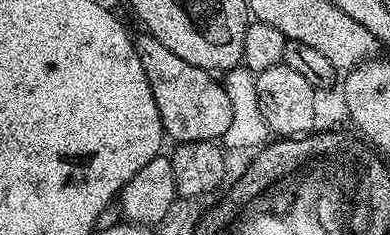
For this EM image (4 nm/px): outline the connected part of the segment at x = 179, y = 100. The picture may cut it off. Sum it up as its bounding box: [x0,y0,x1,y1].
[135,32,232,144]

